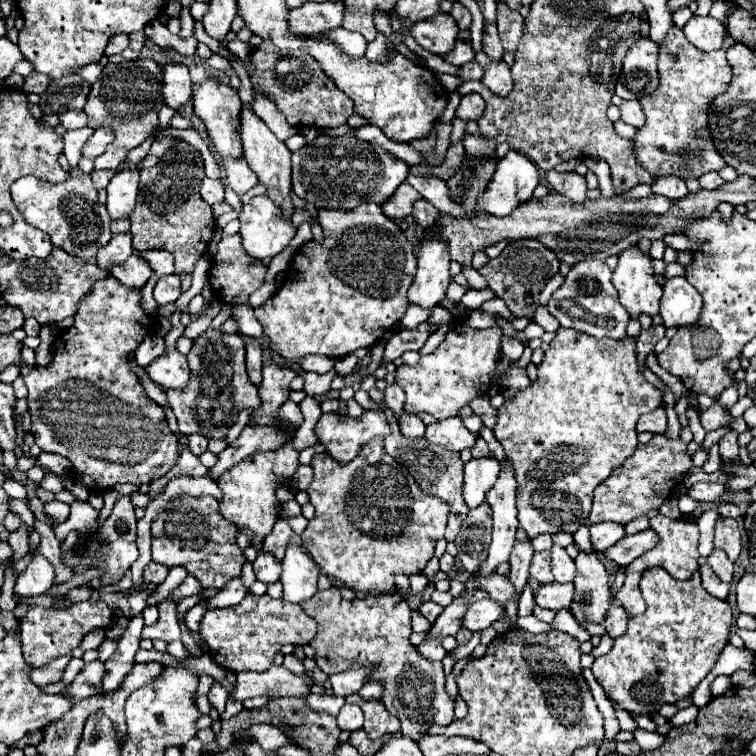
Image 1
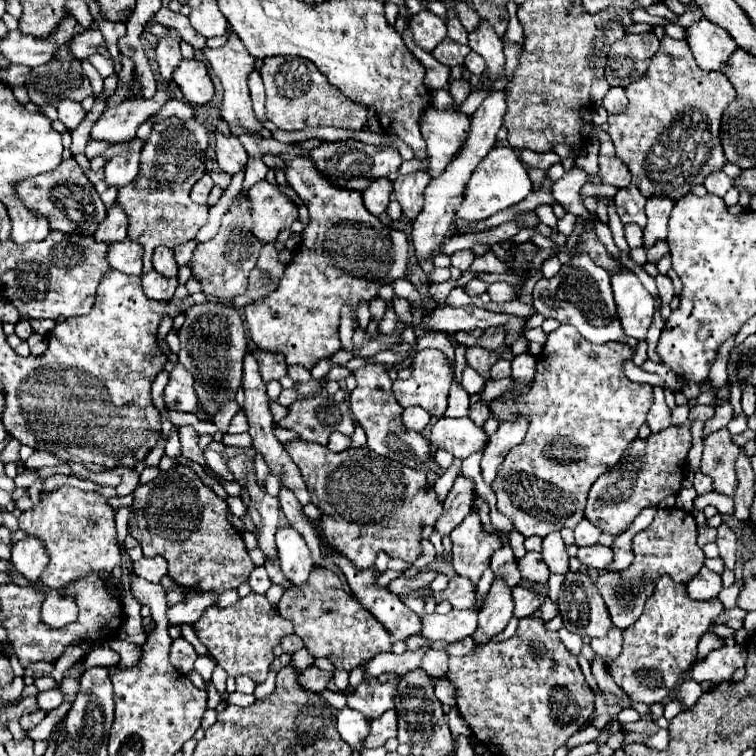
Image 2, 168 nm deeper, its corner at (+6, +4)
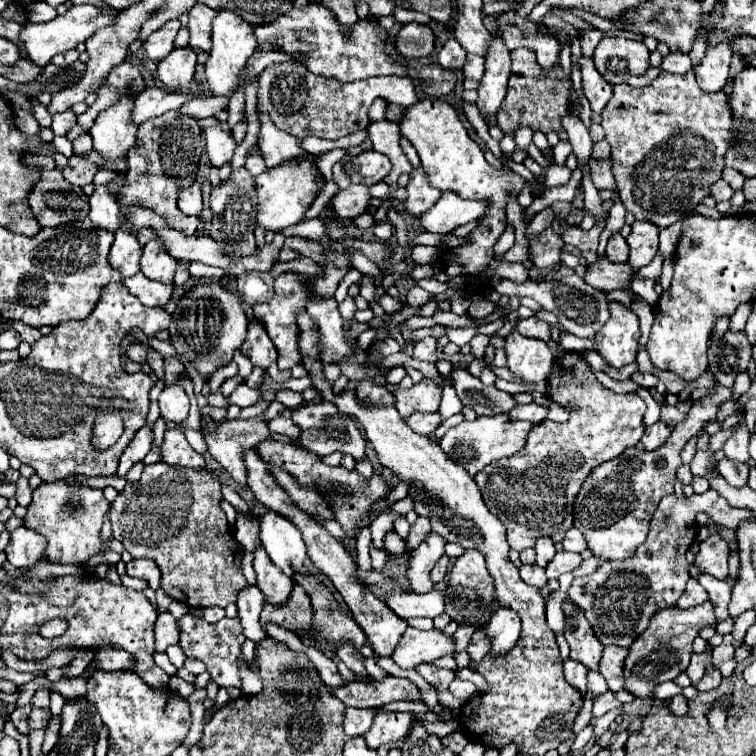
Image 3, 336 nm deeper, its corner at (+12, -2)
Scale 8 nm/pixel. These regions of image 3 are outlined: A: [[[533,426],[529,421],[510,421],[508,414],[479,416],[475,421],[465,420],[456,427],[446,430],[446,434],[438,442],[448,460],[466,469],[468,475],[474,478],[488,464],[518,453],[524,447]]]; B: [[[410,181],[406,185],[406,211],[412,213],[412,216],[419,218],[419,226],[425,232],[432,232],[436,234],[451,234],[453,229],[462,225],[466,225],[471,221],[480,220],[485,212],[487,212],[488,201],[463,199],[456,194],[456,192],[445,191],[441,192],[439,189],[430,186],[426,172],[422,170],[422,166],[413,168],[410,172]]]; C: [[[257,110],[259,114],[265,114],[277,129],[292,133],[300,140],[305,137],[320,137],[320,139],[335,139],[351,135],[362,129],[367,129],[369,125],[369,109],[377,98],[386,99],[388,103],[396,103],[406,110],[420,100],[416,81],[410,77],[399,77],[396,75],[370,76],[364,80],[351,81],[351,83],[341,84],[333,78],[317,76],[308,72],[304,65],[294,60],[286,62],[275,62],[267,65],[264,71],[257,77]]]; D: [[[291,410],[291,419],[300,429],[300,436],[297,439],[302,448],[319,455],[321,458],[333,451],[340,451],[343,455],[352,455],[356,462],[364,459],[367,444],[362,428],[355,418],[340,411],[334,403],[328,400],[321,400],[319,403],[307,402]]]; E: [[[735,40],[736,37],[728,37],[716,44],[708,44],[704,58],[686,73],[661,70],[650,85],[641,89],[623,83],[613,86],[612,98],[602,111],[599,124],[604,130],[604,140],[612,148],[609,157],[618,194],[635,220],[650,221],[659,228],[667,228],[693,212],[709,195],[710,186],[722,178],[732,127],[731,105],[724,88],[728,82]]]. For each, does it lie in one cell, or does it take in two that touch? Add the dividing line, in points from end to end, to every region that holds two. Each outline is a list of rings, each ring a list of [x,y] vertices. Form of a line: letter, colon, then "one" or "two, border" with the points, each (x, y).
A: one
B: two, border (441, 192), (435, 203), (418, 217)
C: one
D: one
E: two, border (693, 69), (695, 81), (701, 88), (707, 91), (723, 90)

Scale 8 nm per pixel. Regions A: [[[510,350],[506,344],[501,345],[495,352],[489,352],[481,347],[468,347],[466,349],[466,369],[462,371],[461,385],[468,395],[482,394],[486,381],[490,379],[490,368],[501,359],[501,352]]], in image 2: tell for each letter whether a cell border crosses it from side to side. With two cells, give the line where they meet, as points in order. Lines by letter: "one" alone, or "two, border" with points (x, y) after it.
A: two, border (467, 363), (474, 367), (486, 380)

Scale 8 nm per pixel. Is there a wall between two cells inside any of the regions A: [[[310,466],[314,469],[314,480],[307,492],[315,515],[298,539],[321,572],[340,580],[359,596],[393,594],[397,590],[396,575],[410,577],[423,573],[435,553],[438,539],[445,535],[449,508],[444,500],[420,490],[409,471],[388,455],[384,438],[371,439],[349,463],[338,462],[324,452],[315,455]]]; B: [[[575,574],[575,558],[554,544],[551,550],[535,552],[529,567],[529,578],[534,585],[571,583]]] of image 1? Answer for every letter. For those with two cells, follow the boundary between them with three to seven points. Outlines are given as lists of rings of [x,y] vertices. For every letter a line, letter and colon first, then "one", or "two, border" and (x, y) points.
A: one
B: two, border (551, 550), (550, 569), (554, 581)

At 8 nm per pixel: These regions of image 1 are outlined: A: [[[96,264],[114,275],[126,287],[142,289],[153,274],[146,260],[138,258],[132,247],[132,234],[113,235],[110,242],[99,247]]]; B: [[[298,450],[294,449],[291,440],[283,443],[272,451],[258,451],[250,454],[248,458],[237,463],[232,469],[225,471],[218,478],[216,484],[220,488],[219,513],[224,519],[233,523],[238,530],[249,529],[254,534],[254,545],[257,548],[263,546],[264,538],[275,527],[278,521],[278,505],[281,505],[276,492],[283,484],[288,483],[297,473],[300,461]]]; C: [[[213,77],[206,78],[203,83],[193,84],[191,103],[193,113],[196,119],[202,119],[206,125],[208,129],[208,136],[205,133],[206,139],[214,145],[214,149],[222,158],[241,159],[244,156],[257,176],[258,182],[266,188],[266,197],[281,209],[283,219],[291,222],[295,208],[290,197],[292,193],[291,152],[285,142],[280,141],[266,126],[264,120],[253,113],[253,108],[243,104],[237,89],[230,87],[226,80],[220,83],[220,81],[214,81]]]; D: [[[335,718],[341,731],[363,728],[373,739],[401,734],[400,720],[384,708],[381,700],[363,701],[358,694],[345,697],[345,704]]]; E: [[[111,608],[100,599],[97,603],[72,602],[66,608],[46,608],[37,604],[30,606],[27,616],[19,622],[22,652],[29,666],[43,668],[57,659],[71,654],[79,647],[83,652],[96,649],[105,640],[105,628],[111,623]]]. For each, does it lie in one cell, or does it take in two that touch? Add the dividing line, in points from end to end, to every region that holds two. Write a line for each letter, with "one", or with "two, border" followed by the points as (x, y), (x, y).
A: two, border (134, 254), (123, 262), (115, 264), (110, 269), (110, 272)
B: one
C: two, border (243, 104), (240, 107), (240, 126), (238, 129), (243, 146), (243, 155)
D: two, border (345, 704), (355, 703), (360, 708), (363, 727)
E: two, border (104, 628), (97, 627), (90, 630), (81, 639), (79, 646)

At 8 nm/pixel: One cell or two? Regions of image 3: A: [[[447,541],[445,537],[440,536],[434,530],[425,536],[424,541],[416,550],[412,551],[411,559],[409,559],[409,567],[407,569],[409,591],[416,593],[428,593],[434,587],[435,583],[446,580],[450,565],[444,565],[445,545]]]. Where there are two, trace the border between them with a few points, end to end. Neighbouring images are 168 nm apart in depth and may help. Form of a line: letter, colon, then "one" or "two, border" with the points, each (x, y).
A: two, border (442, 555), (429, 572), (428, 576), (434, 583)

